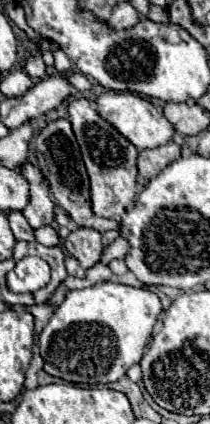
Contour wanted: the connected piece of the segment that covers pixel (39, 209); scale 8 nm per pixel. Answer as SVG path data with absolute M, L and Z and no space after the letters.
M26 163L20 171L30 181L30 205L22 211L22 215L26 217L32 229L50 225L54 221L54 203L50 199L48 187L44 187L42 183L40 169L32 163Z

